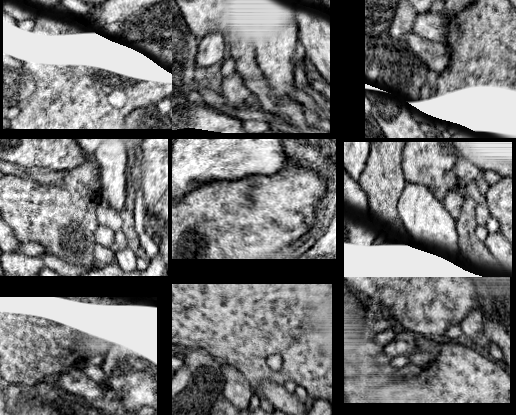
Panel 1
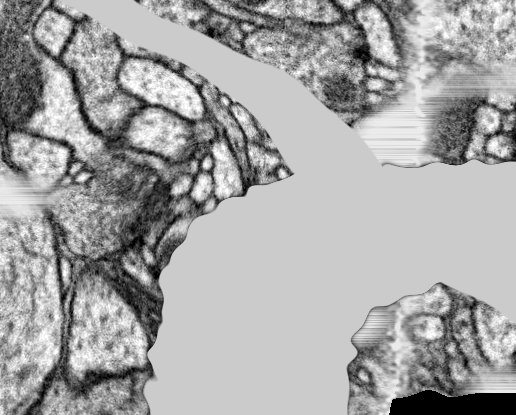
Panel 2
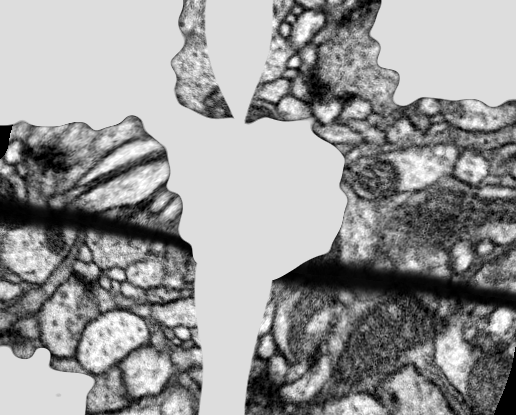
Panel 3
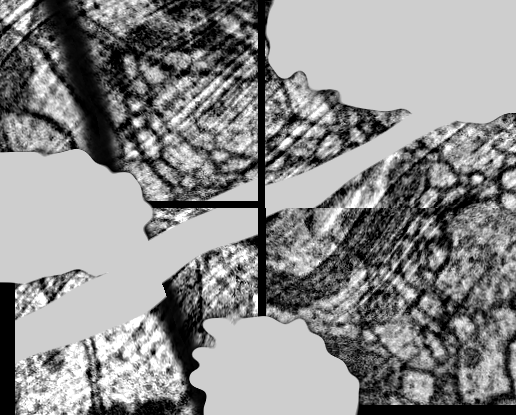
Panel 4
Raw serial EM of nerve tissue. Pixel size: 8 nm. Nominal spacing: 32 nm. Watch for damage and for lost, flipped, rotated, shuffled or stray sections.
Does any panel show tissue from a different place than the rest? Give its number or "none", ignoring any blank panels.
none

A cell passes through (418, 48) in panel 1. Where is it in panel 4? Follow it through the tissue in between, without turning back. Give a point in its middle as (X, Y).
(438, 253)

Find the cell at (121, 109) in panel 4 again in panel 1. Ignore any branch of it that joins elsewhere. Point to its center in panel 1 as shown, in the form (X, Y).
(453, 201)

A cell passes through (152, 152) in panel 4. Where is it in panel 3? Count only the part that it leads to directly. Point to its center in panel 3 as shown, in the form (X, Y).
(127, 289)

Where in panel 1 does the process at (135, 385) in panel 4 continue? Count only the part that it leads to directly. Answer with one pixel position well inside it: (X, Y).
(216, 145)

